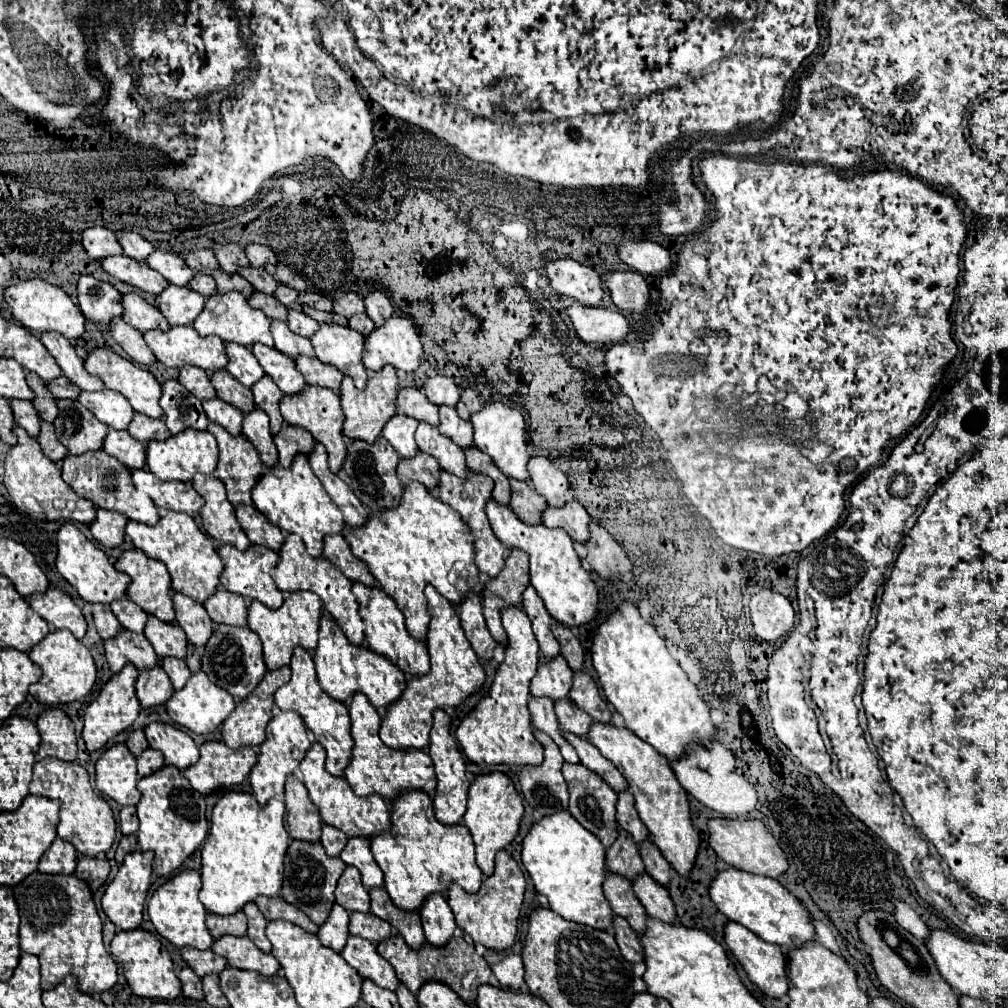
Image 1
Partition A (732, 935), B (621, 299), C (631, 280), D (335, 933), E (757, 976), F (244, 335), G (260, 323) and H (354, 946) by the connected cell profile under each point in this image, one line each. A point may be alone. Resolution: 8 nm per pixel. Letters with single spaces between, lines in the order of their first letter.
A E
B C
D
F G
H

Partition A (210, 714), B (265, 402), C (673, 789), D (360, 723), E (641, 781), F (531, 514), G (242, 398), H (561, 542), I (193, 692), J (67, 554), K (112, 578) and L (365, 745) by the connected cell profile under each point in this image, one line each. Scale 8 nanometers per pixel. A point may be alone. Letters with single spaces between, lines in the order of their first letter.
A I
B
C E
D L
F
G
H
J K

